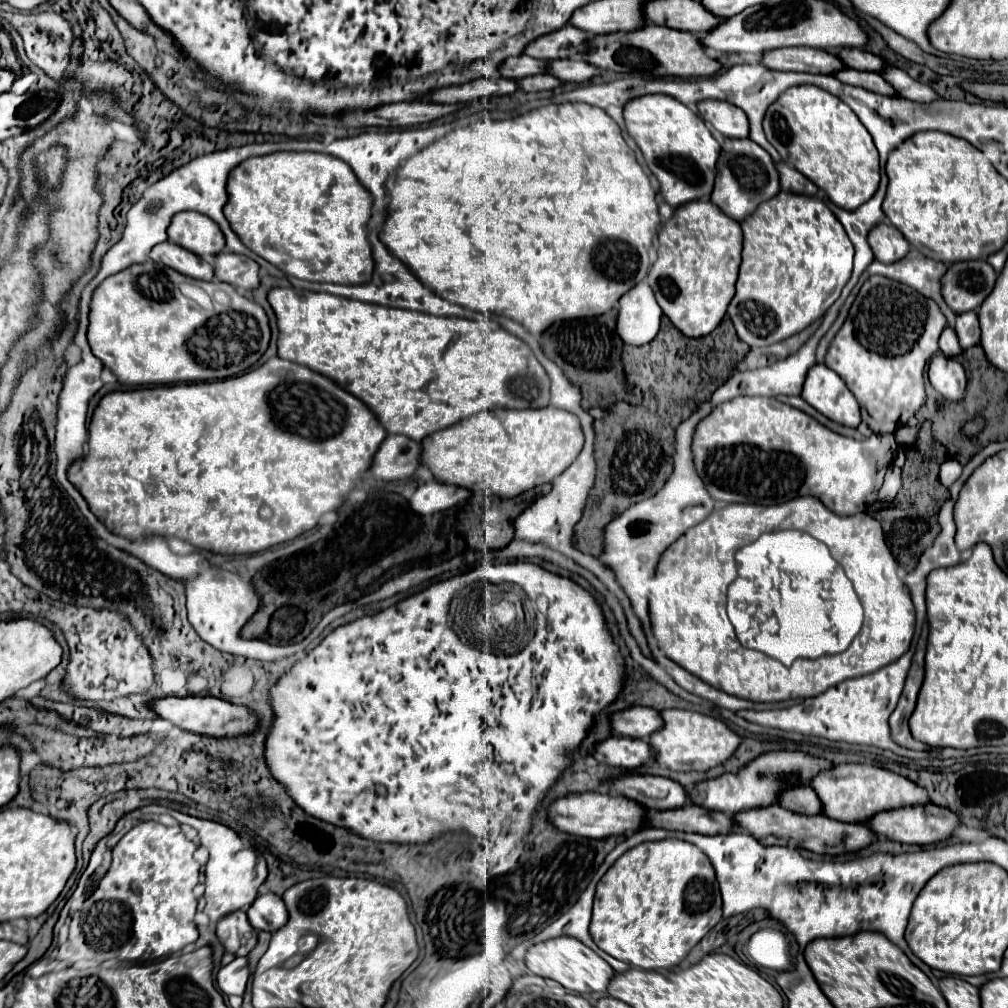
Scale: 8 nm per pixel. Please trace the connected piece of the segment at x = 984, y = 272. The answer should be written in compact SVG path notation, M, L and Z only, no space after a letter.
M986 260L956 262L940 278L940 294L956 314L978 310L994 288L996 272Z

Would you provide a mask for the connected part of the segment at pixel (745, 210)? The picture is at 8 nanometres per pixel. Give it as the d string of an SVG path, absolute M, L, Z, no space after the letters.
M726 138L722 144L722 152L718 158L718 174L716 174L716 184L712 190L712 202L730 218L734 220L744 220L748 214L756 210L758 204L774 198L780 192L780 182L778 182L778 172L776 166L770 158L770 154L760 148L756 142L750 138L742 140L732 140Z

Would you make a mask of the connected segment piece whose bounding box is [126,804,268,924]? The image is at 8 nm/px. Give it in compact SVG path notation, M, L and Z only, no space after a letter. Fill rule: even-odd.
M158 804L149 805L148 808L140 808L140 810L136 810L136 812L128 814L126 818L128 818L128 820L137 818L137 824L141 821L151 821L156 822L156 824L162 824L163 826L180 826L180 830L184 832L184 836L186 836L190 842L194 842L196 849L200 847L207 851L208 864L206 864L206 876L204 871L201 871L198 884L193 888L193 894L198 901L196 913L198 907L204 907L204 912L210 916L210 922L216 924L220 918L228 916L230 912L236 912L236 910L240 910L240 908L248 908L248 906L254 902L254 898L258 896L258 886L266 880L266 874L268 874L268 870L266 870L266 860L264 860L264 856L258 854L254 848L246 848L246 846L242 844L240 836L238 836L234 830L230 830L228 826L218 824L218 822L200 820L200 818L182 814L182 812L176 812L176 810L168 810L168 807ZM150 808L151 811L154 811L157 815L146 814Z

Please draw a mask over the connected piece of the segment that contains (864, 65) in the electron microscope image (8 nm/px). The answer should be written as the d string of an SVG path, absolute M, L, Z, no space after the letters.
M840 48L836 52L836 56L848 66L848 68L856 68L856 70L868 70L868 72L880 72L884 68L884 60L870 54L870 52L862 52L858 48Z

